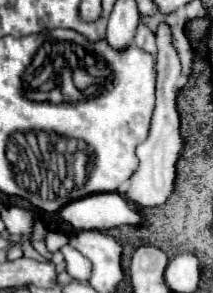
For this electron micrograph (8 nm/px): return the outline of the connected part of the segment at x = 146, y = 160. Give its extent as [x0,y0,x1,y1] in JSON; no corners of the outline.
[126,25,184,207]

